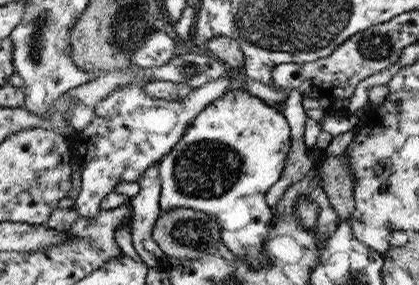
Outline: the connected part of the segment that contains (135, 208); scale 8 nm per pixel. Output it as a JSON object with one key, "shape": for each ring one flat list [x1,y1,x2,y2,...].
{"shape":[[159,164,147,168,147,172,138,180,140,191,131,198,132,202,132,245,140,259,149,267,160,267,164,252,152,237,152,230,160,211,160,192,162,182]]}

